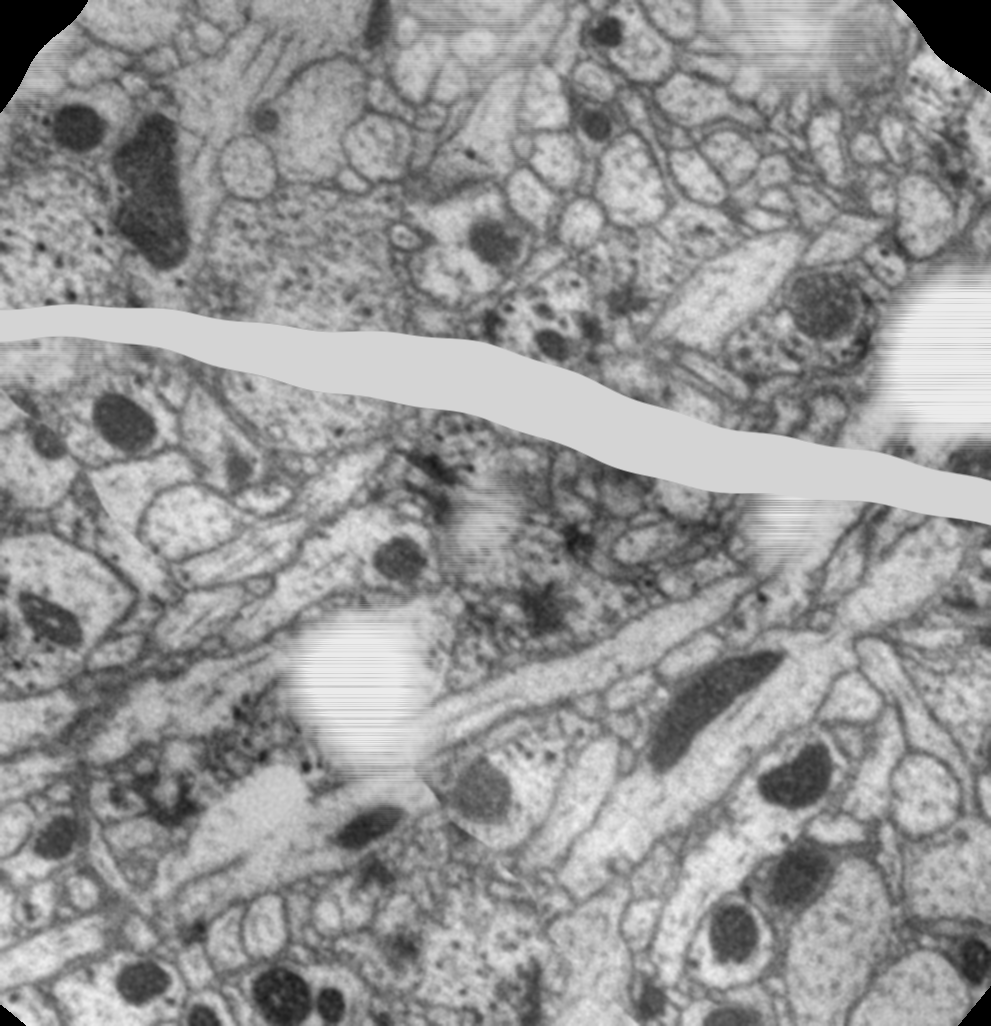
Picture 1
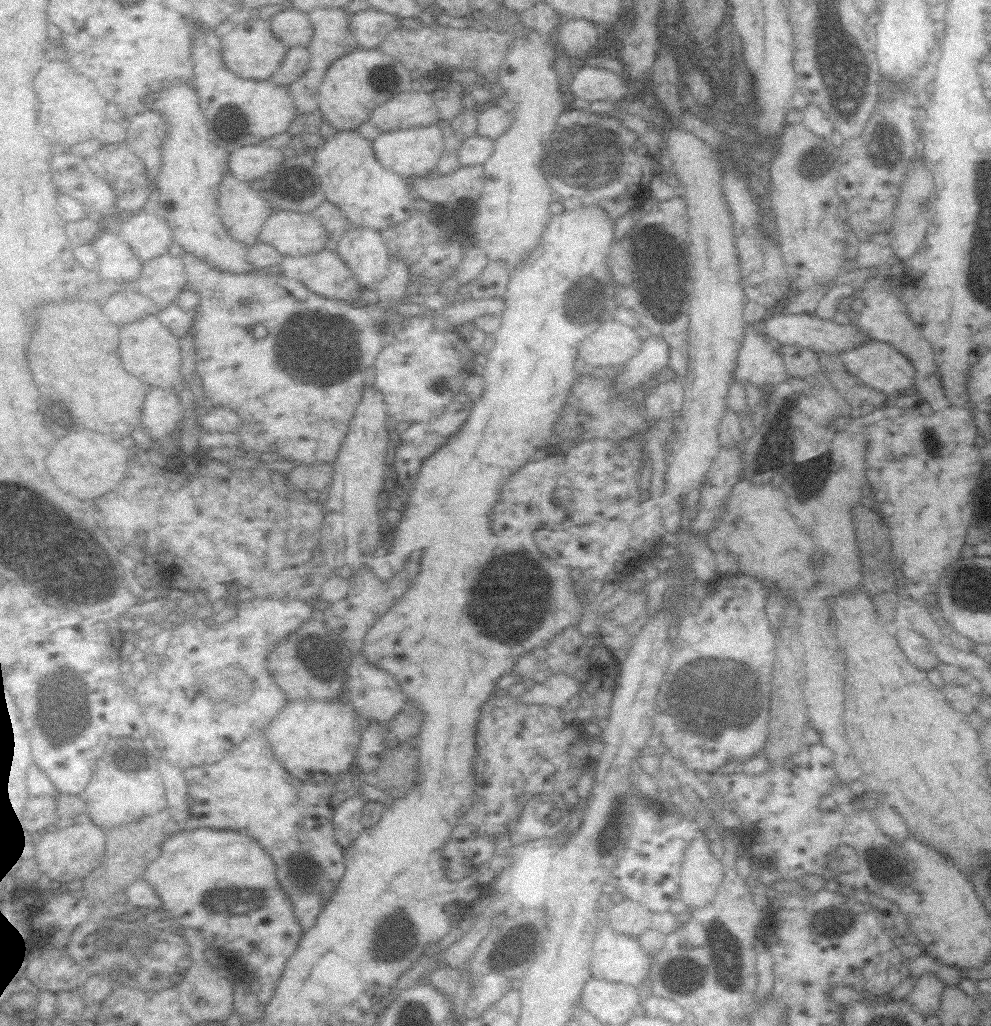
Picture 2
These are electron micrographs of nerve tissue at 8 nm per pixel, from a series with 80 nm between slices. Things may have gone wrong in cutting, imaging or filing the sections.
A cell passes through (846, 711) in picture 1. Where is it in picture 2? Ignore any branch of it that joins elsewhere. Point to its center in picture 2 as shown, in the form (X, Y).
(875, 365)

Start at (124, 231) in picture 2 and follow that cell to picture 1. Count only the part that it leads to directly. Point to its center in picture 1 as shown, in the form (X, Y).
(477, 46)

